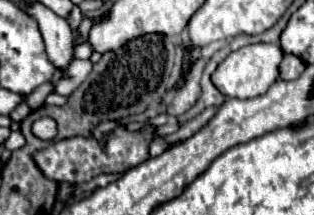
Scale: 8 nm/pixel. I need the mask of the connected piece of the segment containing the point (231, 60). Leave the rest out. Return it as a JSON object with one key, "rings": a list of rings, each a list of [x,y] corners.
{"rings":[[[255,43],[245,45],[237,51],[233,51],[213,73],[211,81],[225,97],[237,97],[237,99],[251,99],[265,93],[277,79],[279,79],[279,65],[283,61],[283,49],[275,43]]]}

